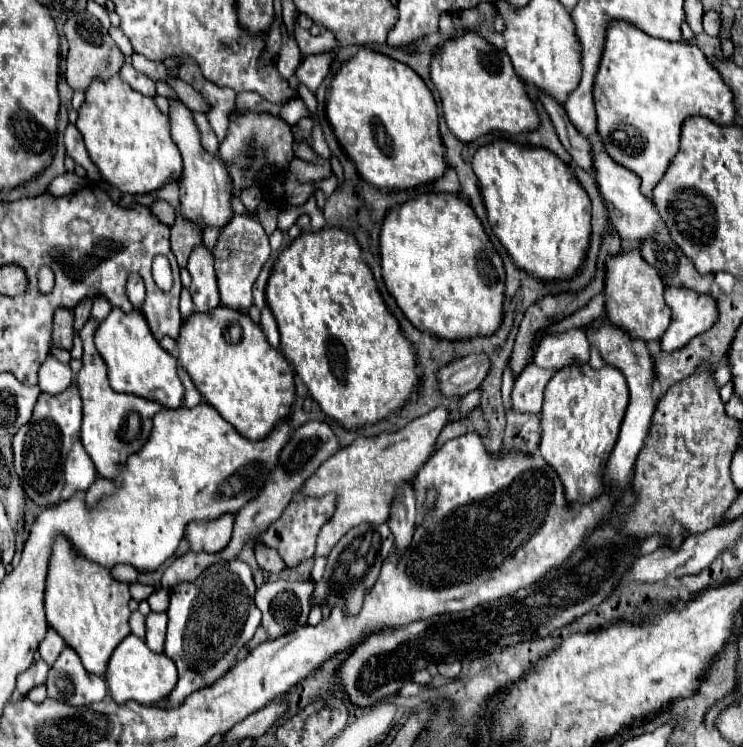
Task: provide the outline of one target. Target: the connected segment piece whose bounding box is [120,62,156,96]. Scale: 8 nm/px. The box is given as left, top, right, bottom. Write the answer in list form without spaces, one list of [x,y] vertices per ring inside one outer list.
[[[126,62],[126,64],[122,66],[122,70],[120,70],[120,78],[122,78],[126,84],[130,84],[134,90],[138,90],[140,94],[144,94],[144,96],[154,96],[154,94],[156,94],[152,78],[148,78],[146,74],[134,70],[134,66],[128,64],[128,62]]]

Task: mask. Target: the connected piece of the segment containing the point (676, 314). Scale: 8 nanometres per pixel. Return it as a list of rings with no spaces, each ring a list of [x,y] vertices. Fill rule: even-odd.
[[[666,288],[664,300],[672,310],[672,322],[660,338],[660,348],[664,352],[684,348],[694,336],[708,330],[718,318],[716,300],[712,296],[702,296],[692,290]]]

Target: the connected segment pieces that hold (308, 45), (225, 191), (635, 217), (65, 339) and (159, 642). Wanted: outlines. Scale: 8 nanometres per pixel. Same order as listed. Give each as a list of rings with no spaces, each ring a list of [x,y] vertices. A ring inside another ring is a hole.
[[[297,10],[294,26],[297,44],[304,56],[338,47],[338,41],[331,31],[324,28],[320,35],[312,36],[309,30],[302,29],[297,20],[299,14]]]
[[[168,98],[170,102],[170,128],[172,128],[172,140],[178,146],[182,160],[184,160],[184,170],[178,180],[180,186],[180,202],[184,206],[184,218],[190,222],[200,222],[204,226],[224,226],[232,218],[232,208],[230,208],[230,178],[220,162],[218,156],[210,154],[204,150],[200,142],[200,130],[194,122],[194,114],[190,108],[186,108],[178,98]]]
[[[592,144],[592,154],[594,154],[594,166],[596,166],[596,186],[598,192],[604,200],[604,206],[608,210],[608,218],[614,224],[614,228],[618,230],[618,234],[626,240],[632,240],[636,244],[640,244],[646,238],[654,238],[654,234],[662,232],[662,218],[656,212],[654,204],[650,202],[650,198],[646,198],[640,192],[640,178],[630,172],[624,166],[618,166],[606,152],[602,146]]]
[[[58,308],[54,312],[54,332],[52,332],[52,344],[70,350],[74,344],[76,328],[74,328],[74,310],[70,308]]]
[[[150,612],[146,618],[146,644],[152,652],[160,654],[164,652],[164,640],[166,640],[166,626],[168,618],[164,612]]]

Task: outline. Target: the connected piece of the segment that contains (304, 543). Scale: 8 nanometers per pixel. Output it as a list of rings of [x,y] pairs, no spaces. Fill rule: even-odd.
[[[294,496],[290,506],[286,506],[286,510],[282,512],[282,516],[260,536],[260,542],[264,542],[266,546],[278,550],[278,554],[282,556],[286,566],[294,568],[302,560],[306,560],[314,554],[316,534],[318,534],[320,526],[332,516],[332,512],[334,512],[334,498],[332,496],[326,496],[326,498],[320,498],[320,500]]]

